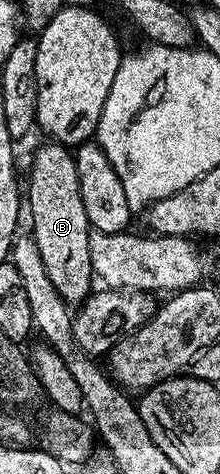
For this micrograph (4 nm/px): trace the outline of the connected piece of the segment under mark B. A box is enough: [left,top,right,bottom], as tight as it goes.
[26,141,94,305]

